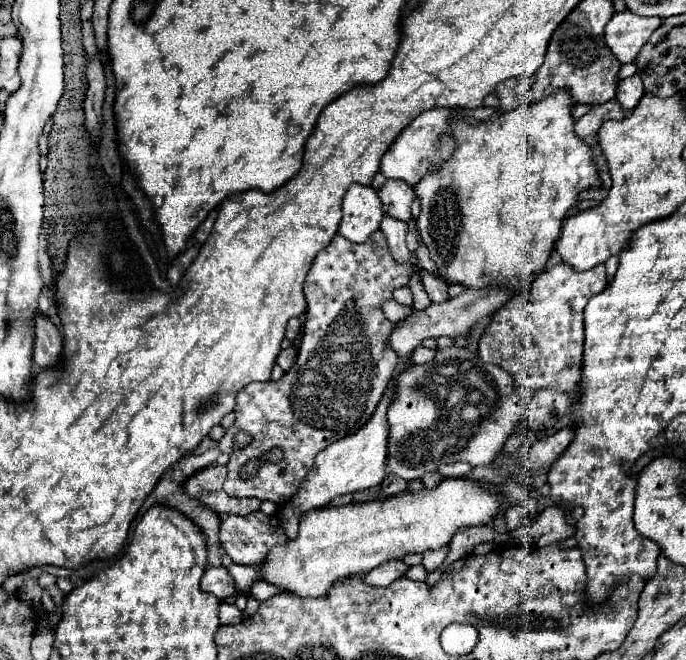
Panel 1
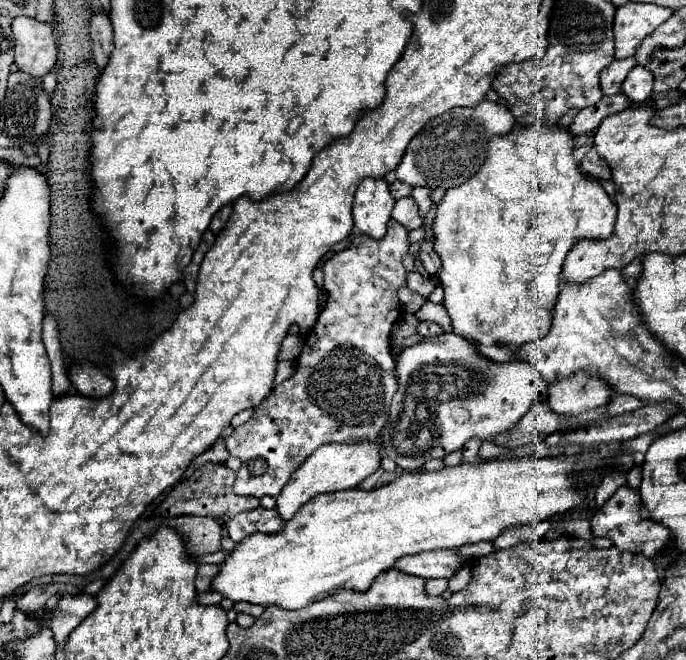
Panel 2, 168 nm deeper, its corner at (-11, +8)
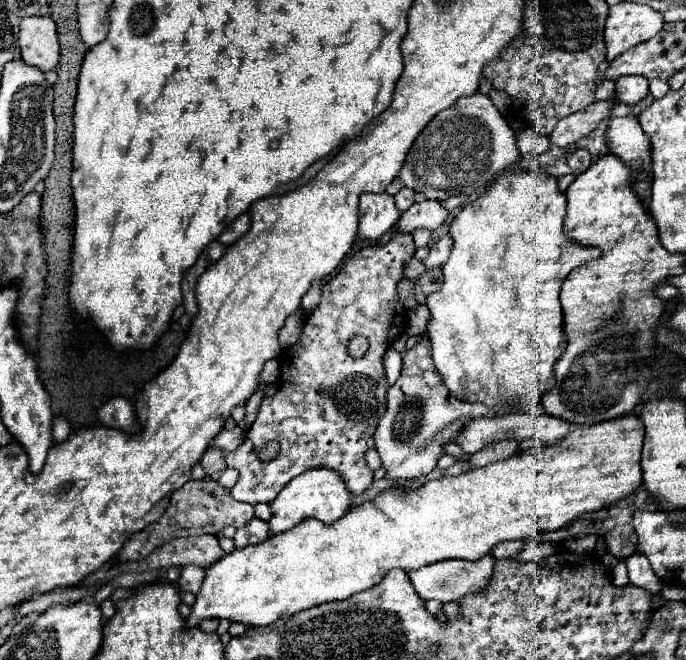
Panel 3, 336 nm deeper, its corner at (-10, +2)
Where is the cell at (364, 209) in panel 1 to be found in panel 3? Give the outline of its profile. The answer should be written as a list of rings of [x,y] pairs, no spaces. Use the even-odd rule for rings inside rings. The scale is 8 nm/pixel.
[[[363,193],[359,199],[359,235],[363,239],[379,239],[401,217],[389,193]]]

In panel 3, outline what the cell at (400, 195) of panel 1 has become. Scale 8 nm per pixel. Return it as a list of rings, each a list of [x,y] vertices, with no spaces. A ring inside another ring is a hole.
[[[403,187],[403,189],[395,195],[395,205],[397,205],[397,209],[399,209],[399,211],[407,211],[407,209],[413,205],[413,197],[415,197],[415,191]]]

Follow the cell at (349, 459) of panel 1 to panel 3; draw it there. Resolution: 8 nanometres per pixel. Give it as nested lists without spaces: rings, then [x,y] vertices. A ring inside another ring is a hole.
[[[311,469],[311,473],[303,473],[303,477],[297,477],[295,481],[291,481],[291,485],[285,485],[279,497],[269,507],[273,513],[269,519],[269,531],[277,535],[289,531],[305,519],[319,519],[325,525],[335,523],[349,511],[351,495],[347,495],[347,489],[339,481],[339,475],[331,473],[331,469]]]

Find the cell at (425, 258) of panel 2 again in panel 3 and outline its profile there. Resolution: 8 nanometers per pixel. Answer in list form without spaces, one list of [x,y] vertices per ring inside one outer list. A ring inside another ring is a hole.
[[[443,235],[443,237],[431,247],[429,257],[425,259],[427,269],[439,269],[439,267],[447,261],[451,247],[453,247],[453,239],[451,239],[451,235]]]

